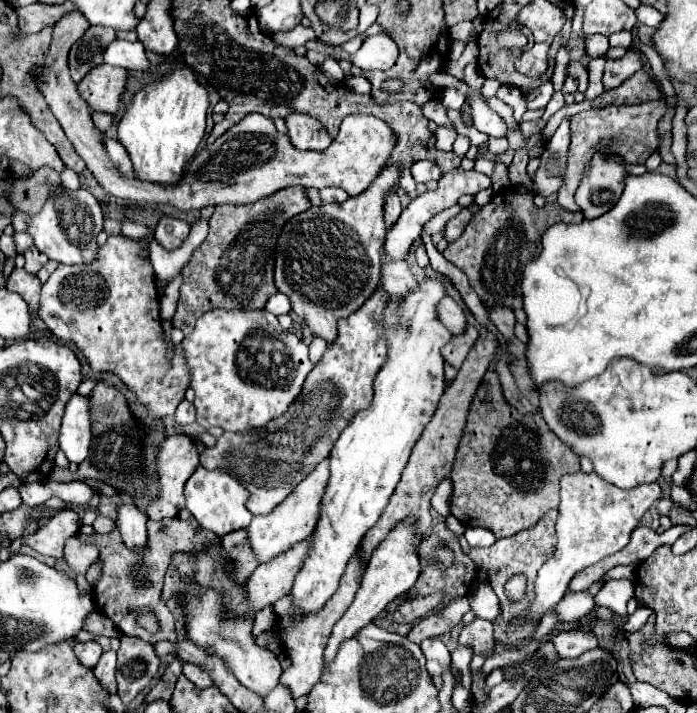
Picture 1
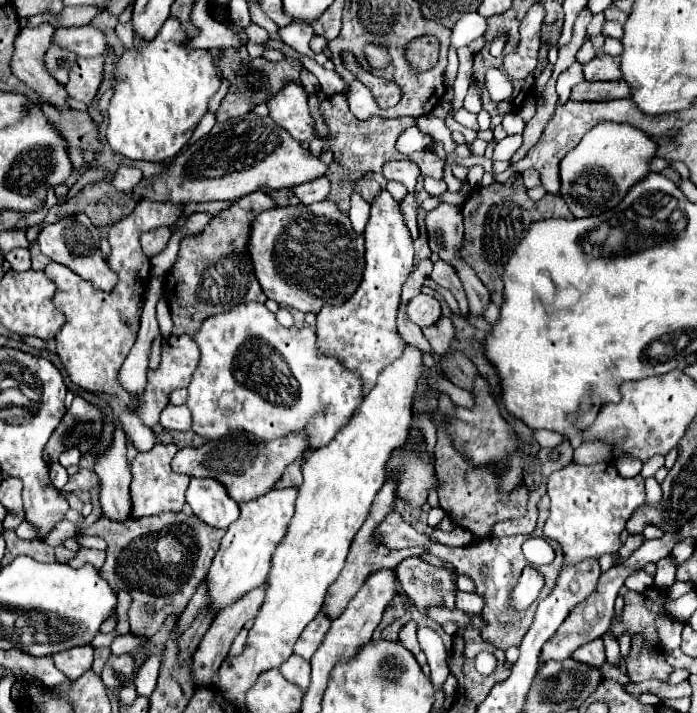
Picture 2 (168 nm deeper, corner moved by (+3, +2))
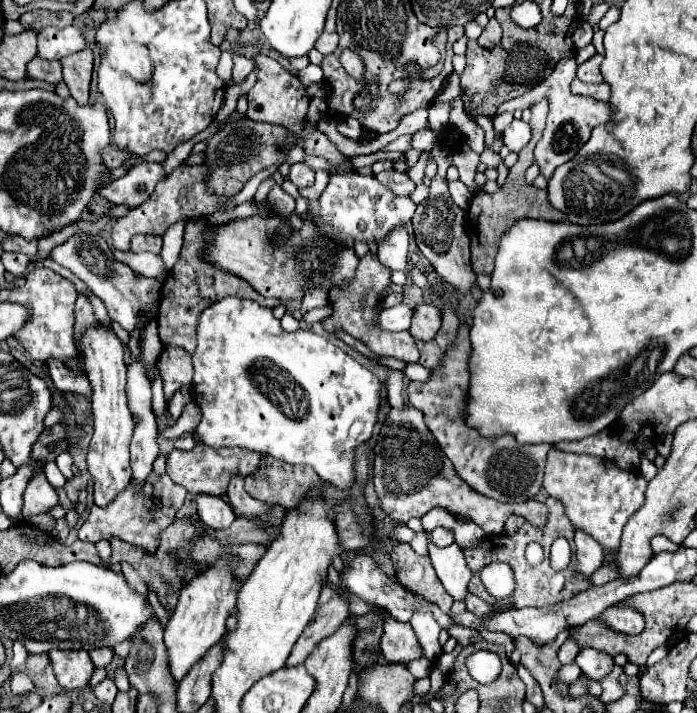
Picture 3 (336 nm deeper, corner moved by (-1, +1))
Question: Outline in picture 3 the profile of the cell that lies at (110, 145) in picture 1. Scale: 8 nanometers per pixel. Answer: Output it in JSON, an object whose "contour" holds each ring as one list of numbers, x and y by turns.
{"contour":[[142,162,132,166,122,178,114,180,110,186,100,188,100,194,112,204,128,204,130,208,140,206,154,190,156,182,164,178,160,164]]}

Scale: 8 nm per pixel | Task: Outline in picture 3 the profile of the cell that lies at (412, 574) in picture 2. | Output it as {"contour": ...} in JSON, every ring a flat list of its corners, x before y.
{"contour":[[394,542,392,562,396,566,396,578,404,588,428,598,430,602,438,604,444,612,450,612,454,598,438,580,428,556,418,556,406,542]]}

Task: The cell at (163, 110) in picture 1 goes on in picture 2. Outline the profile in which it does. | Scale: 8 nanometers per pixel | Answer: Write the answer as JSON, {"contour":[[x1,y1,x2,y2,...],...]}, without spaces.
{"contour":[[168,17,152,41,144,41,136,37,134,47,126,47,124,53,118,57,112,71,114,95,110,97,110,105,108,105,110,123,106,129,106,139,110,147,120,155,128,159,144,159,152,163,174,159,190,139,200,119,206,115,208,101,220,87,220,73,210,51,188,49,186,47,188,41,190,37,186,35,180,21]]}

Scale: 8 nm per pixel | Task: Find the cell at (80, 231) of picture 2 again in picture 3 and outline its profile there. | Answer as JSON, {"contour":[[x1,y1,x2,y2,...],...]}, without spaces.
{"contour":[[86,232,74,234,64,244,54,246,50,250,50,258,68,268,70,272,74,272,90,288,90,292,104,302,112,322,118,322,128,332,132,332,138,322,144,322,144,314,152,310,156,300,160,300,160,282,152,278,138,280,130,266,116,262,106,240,100,236,92,236]]}

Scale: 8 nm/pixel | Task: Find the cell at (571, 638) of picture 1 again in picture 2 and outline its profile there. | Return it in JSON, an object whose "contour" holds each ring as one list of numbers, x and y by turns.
{"contour":[[596,639,596,641,588,643,588,645,582,645,580,649,576,649,576,653,572,657,576,661,580,661,580,663,586,663,590,667,598,667,600,669,602,663,604,663,604,659,606,659,602,639]]}

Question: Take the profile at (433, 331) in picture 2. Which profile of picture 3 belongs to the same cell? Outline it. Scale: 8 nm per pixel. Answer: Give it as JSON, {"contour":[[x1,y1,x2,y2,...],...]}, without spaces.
{"contour":[[420,304,416,306,414,320,410,326,410,334,418,340,432,340,436,332,440,330,440,310,432,304]]}

